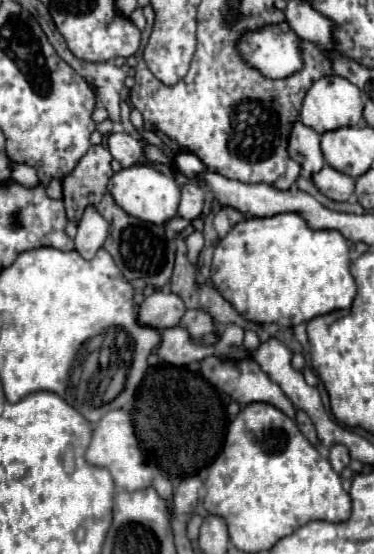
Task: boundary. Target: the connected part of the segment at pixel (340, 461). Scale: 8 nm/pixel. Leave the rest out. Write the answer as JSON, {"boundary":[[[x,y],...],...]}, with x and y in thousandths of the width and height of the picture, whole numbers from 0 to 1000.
{"boundary":[[[901,801],[901,805],[890,805],[885,812],[880,812],[880,830],[885,830],[885,841],[890,841],[890,848],[896,852],[912,852],[928,838],[933,838],[933,812],[922,809],[922,805],[912,805],[912,801]]]}

